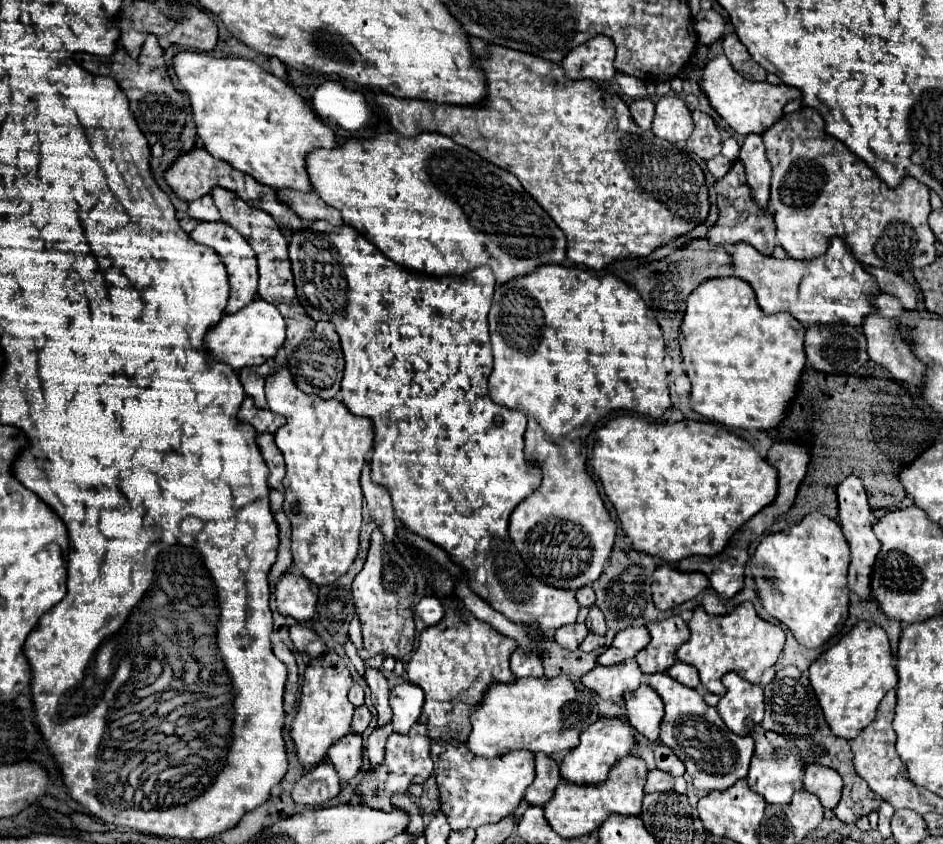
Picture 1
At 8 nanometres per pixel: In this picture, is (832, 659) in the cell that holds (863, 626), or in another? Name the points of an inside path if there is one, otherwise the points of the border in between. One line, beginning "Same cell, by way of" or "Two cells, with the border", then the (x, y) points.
Same cell, by way of (840, 648)

